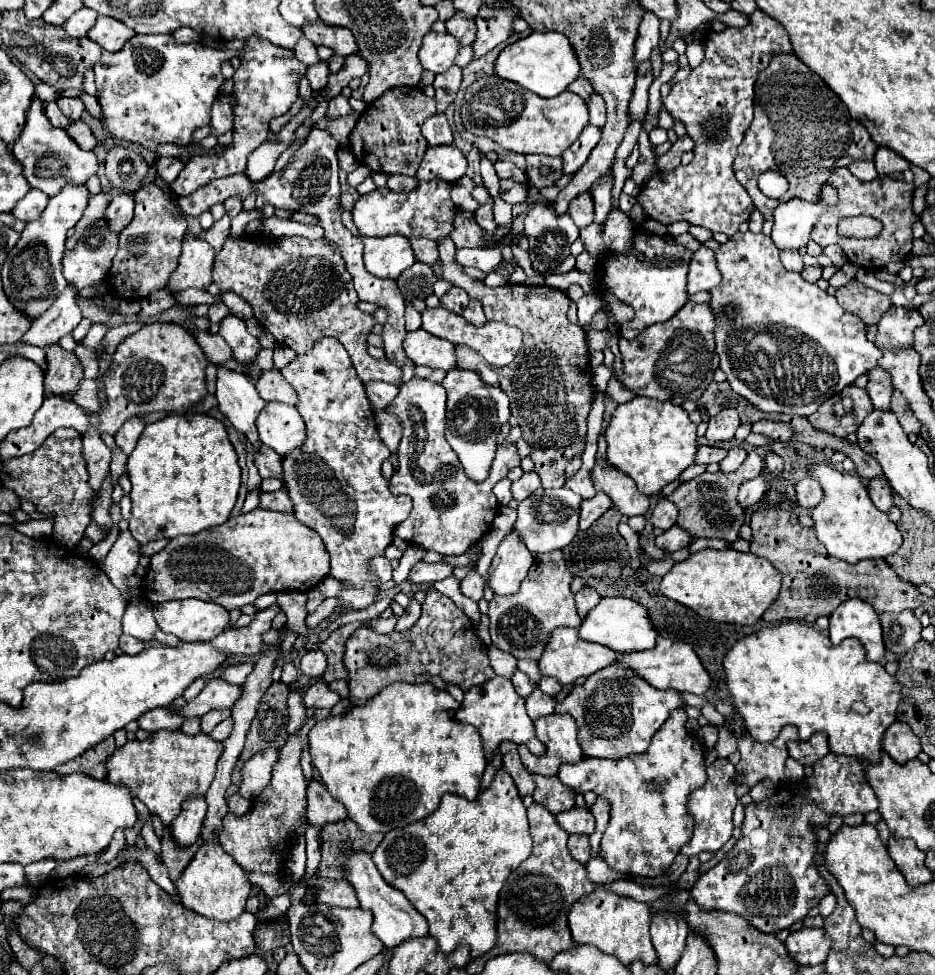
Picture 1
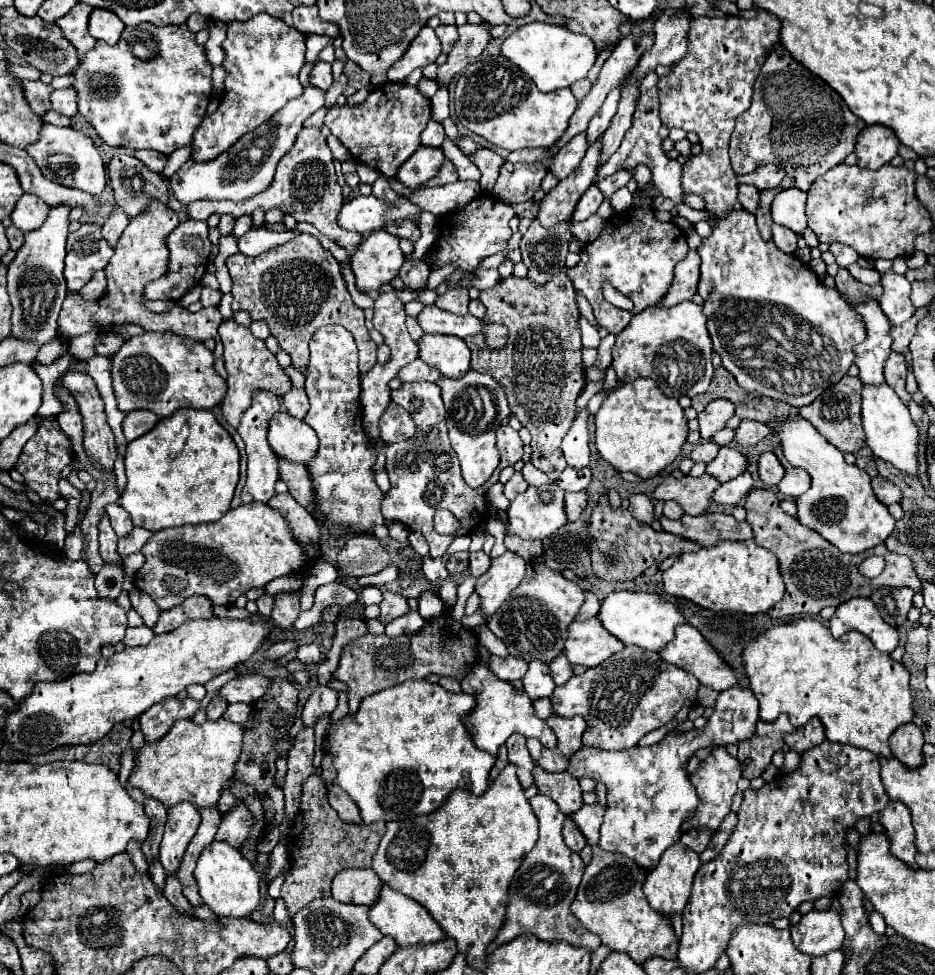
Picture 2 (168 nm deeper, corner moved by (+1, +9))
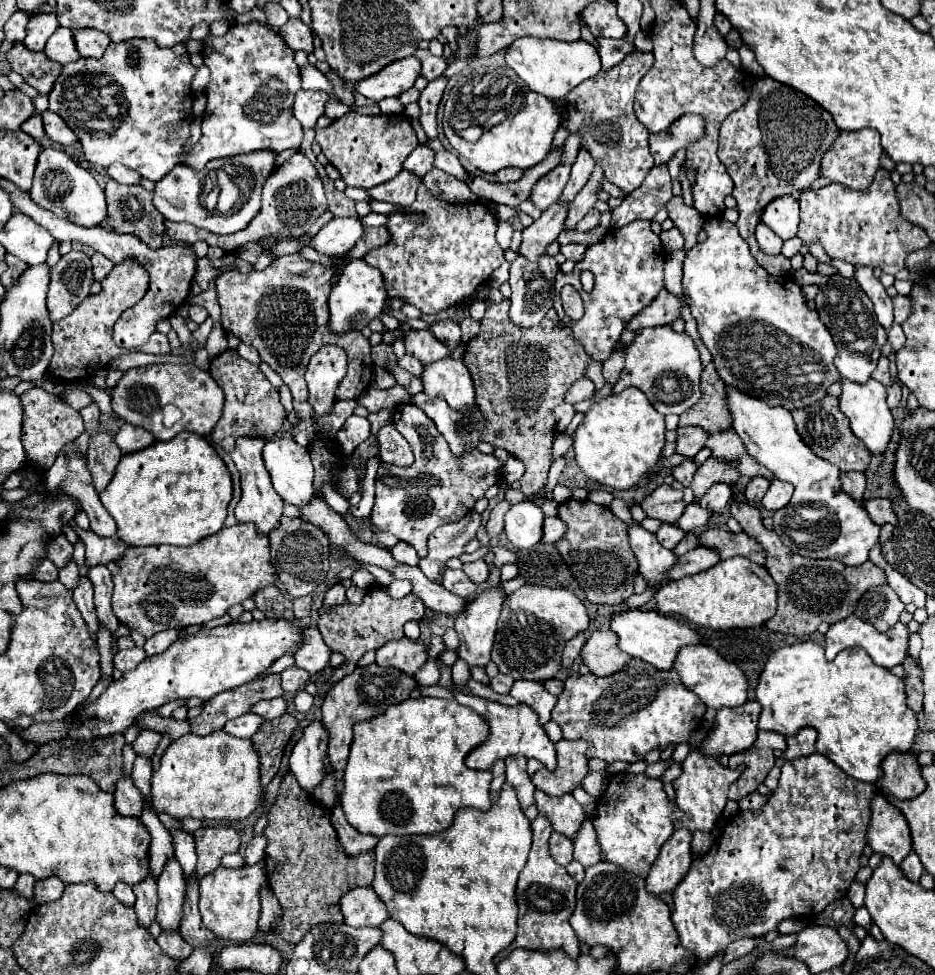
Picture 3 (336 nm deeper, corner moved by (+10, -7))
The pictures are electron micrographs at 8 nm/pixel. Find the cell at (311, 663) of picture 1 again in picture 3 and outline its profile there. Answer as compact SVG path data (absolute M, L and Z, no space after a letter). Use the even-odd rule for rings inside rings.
M289 668L281 672L281 688L285 692L299 692L305 688L309 680L309 672L301 670L301 668Z

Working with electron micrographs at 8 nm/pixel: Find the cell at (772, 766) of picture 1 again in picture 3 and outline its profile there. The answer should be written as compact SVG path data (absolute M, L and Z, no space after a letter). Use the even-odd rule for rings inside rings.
M760 730L755 744L749 750L731 755L728 762L729 768L739 767L744 763L745 758L745 770L739 776L739 780L735 780L731 784L729 800L741 800L747 794L755 792L759 788L759 784L763 784L763 780L767 778L769 770L775 764L773 750L784 750L786 747L786 738L783 735L773 731Z

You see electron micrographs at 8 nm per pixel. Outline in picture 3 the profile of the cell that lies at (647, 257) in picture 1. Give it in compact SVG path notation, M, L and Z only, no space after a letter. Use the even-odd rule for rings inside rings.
M635 220L629 224L629 228L619 228L611 230L601 242L593 244L587 248L585 258L575 264L571 274L563 274L561 270L555 276L555 304L553 308L557 310L559 318L565 316L559 300L559 292L565 284L571 284L579 290L579 294L585 300L585 316L573 324L573 320L567 322L567 328L571 328L575 340L581 342L585 352L593 358L603 362L615 348L625 324L639 314L645 306L649 306L659 290L663 290L663 264L665 264L665 252L661 246L659 236L655 236L645 224L645 220ZM581 270L591 270L595 274L595 288L591 294L583 292L579 274Z

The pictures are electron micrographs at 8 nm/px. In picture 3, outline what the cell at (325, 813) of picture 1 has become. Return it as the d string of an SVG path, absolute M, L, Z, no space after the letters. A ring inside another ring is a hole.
M333 808L331 820L333 820L333 828L337 830L339 842L341 842L341 846L345 848L345 852L349 852L351 856L357 856L357 854L375 850L375 844L377 844L379 838L377 838L377 836L365 836L365 834L357 832L357 830L345 820L345 814L343 814L341 808Z

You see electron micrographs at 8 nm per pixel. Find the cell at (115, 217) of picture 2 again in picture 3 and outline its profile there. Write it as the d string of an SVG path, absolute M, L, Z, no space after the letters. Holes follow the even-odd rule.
M93 254L91 262L93 262L93 278L97 282L101 282L111 272L111 268L113 268L113 262L105 260L105 256L101 256L101 254Z

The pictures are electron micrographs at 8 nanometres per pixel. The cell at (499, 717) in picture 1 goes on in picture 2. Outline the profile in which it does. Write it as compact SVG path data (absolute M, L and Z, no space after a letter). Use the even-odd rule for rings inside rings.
M478 664L476 668L472 668L472 672L468 672L466 680L462 680L460 684L462 684L462 692L472 694L476 698L474 712L470 712L464 718L464 726L472 734L472 740L474 740L474 744L480 750L486 750L492 756L496 756L498 754L498 748L514 732L518 732L518 734L522 734L526 738L538 738L542 742L542 746L546 746L546 748L554 748L556 746L554 732L548 728L548 724L544 720L540 720L534 714L532 702L526 696L526 692L524 690L518 690L510 682L500 680L498 676L494 676L494 672L490 672L488 666Z

